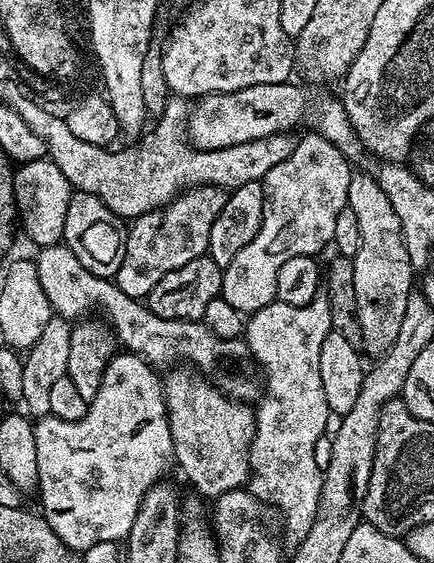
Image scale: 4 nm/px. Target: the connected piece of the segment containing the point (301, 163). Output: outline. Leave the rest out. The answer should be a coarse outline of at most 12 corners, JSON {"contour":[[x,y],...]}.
{"contour":[[319,134],[267,171],[259,234],[221,274],[242,314],[333,243],[347,157]]}

